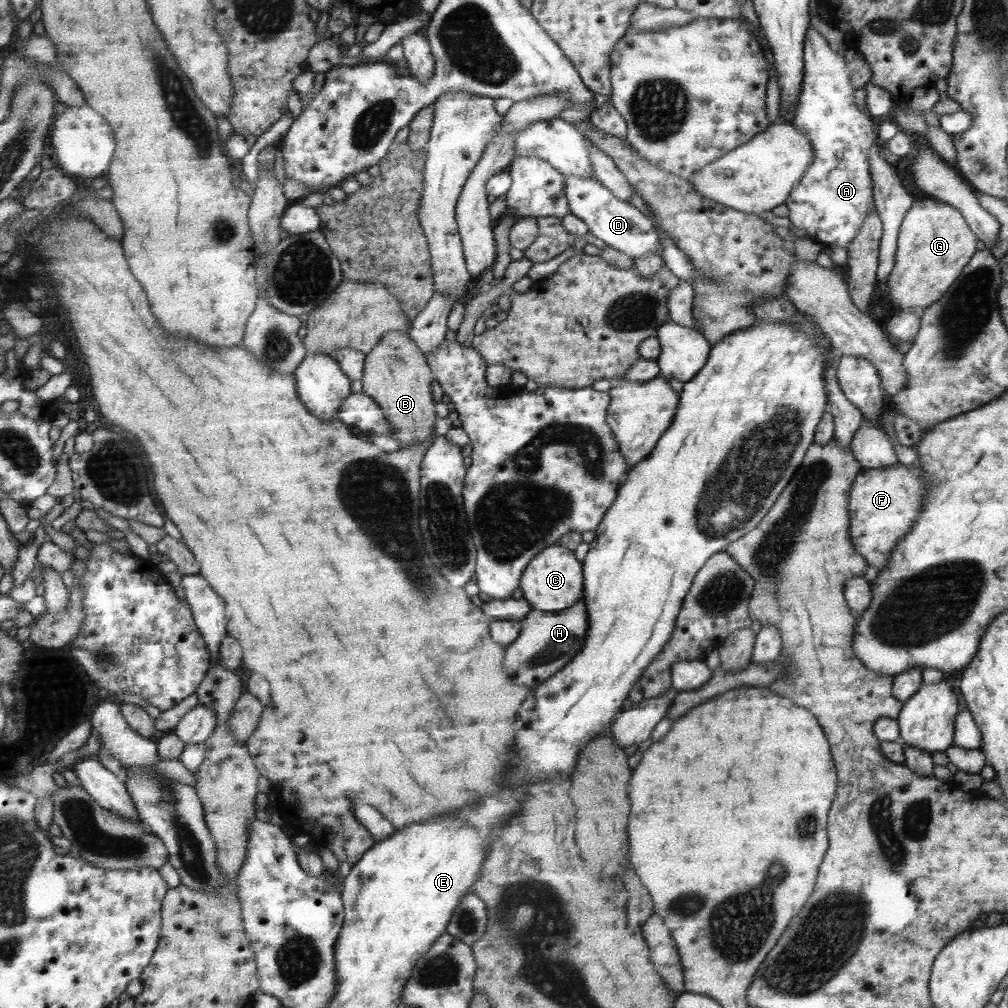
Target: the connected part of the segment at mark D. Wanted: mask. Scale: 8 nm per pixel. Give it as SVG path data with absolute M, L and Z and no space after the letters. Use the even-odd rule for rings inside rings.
M563 175L563 192L569 204L569 212L587 226L591 236L605 242L607 247L624 253L632 261L645 253L657 253L661 257L661 240L657 238L656 227L649 222L649 218L628 201L615 197L594 177Z

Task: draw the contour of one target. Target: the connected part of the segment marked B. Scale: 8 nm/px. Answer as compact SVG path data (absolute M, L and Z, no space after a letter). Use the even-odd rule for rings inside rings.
M406 332L386 333L377 346L364 355L361 382L362 393L385 415L393 430L393 440L397 440L400 448L425 442L435 424L433 398L429 392L431 376L424 354Z

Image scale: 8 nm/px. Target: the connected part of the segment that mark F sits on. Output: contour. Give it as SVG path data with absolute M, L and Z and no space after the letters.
M918 462L911 465L895 463L885 468L860 469L849 486L848 514L850 542L869 566L881 570L888 562L889 554L909 532L915 522L921 500L925 494L925 479Z

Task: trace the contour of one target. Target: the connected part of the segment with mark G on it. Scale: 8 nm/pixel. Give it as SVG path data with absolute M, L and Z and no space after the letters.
M927 197L913 201L899 226L894 266L886 281L886 302L895 310L920 312L939 301L975 252L975 237L953 206Z

